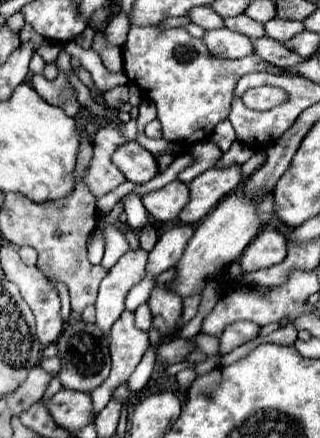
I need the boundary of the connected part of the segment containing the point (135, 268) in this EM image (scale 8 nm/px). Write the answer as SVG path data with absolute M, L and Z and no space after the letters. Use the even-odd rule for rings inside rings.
M143 248L129 250L119 258L119 262L107 272L101 280L99 296L97 296L97 326L109 336L113 322L125 310L125 298L129 290L139 284L147 270L147 252Z

